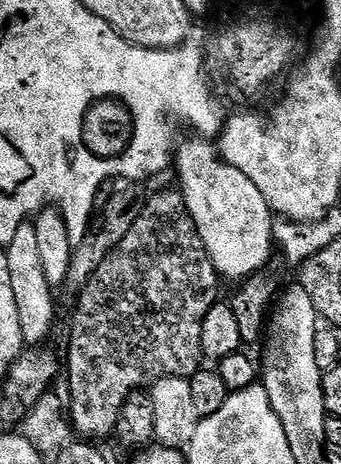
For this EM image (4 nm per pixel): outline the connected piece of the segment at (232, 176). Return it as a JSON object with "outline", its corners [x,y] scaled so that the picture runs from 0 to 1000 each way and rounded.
{"outline":[[[551,300],[525,310],[510,334],[510,369],[528,375],[525,409],[545,433],[545,450],[604,528],[604,545],[645,591],[648,603],[713,606],[777,582],[804,541],[804,457],[780,425],[686,356],[657,349],[630,306]]]}

